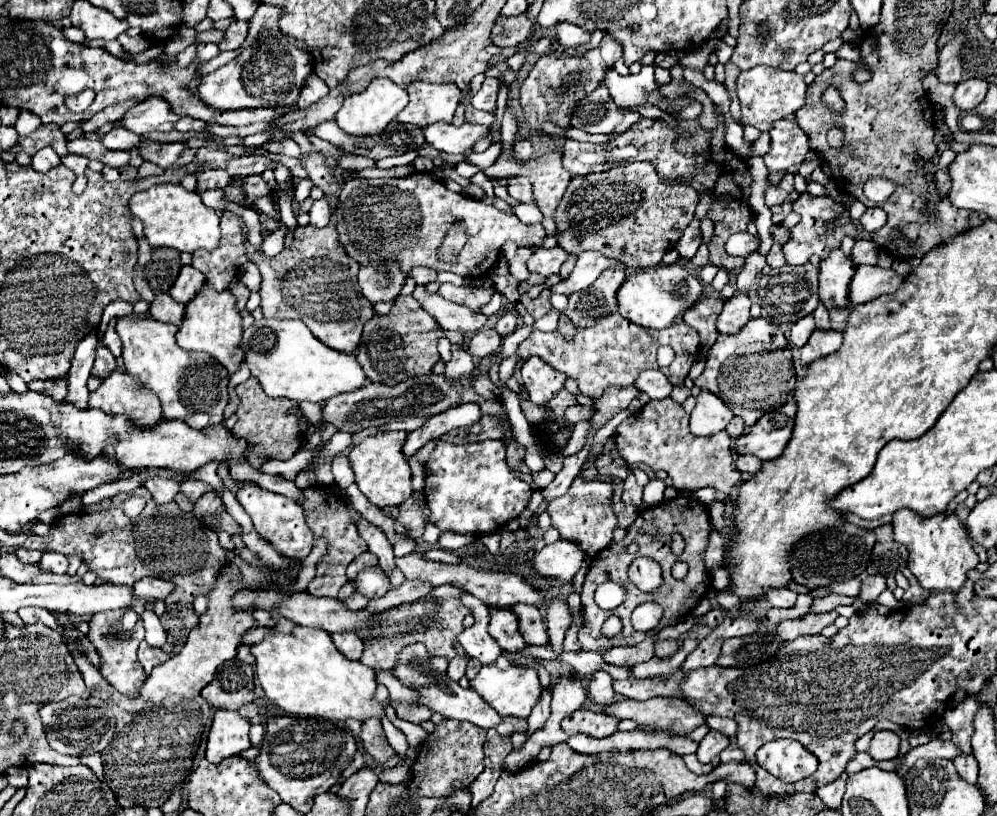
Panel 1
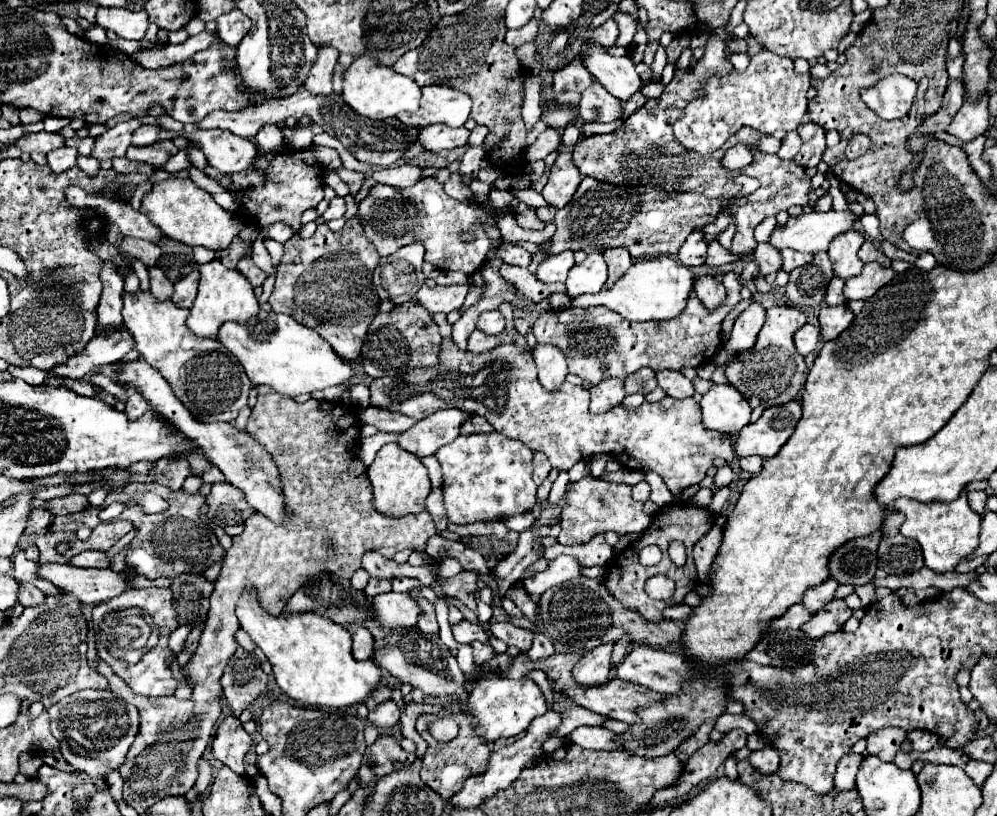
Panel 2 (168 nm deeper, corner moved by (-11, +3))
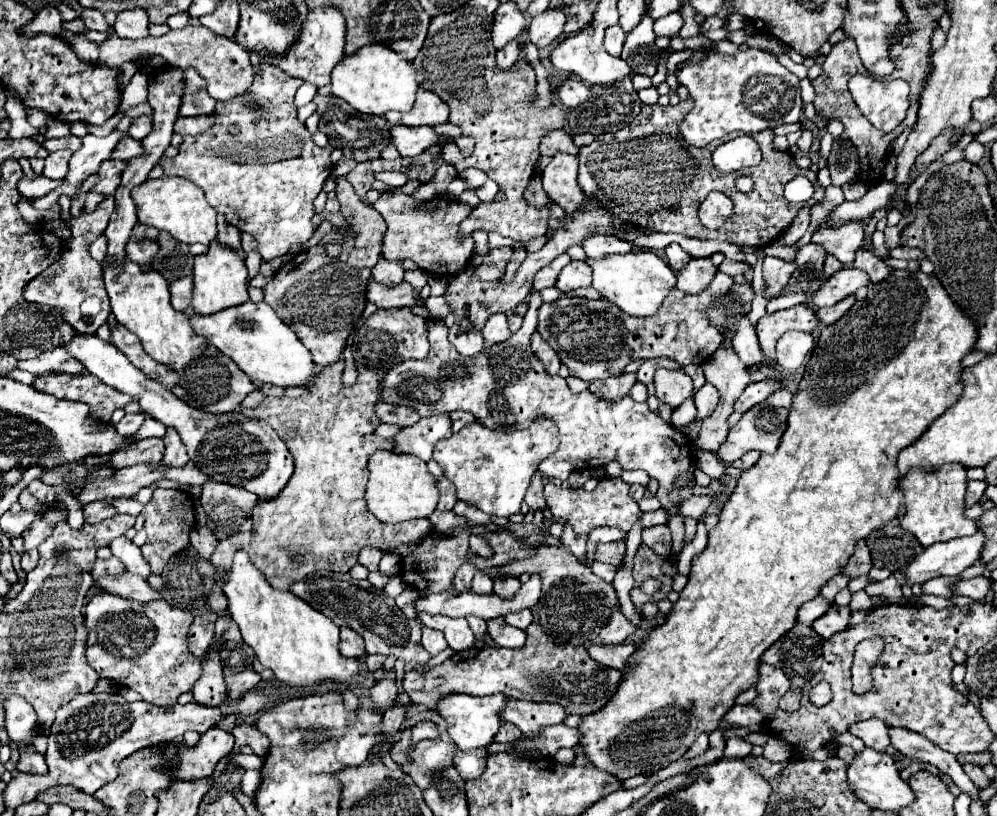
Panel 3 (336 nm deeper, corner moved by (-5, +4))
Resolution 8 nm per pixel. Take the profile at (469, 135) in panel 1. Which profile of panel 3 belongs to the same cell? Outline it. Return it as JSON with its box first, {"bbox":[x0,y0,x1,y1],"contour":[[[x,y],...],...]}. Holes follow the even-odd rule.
{"bbox":[390,126,438,156],"contour":[[[390,126],[390,138],[400,156],[418,156],[426,148],[438,144],[438,134],[432,126],[422,128],[406,128],[406,126]]]}

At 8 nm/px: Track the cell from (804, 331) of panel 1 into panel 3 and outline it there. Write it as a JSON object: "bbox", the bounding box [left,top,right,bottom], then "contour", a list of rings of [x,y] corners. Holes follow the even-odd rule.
{"bbox":[776,332,814,370],"contour":[[[786,332],[776,342],[776,362],[784,370],[796,370],[804,364],[814,342],[808,332]]]}

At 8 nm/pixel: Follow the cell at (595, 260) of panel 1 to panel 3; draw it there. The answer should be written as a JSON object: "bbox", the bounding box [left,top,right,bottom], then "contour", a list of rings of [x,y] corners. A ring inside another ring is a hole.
{"bbox":[556,260,592,292],"contour":[[[572,260],[560,274],[558,274],[558,282],[556,288],[560,292],[570,292],[570,290],[578,290],[578,288],[586,288],[592,284],[592,270],[586,262],[576,262]]]}

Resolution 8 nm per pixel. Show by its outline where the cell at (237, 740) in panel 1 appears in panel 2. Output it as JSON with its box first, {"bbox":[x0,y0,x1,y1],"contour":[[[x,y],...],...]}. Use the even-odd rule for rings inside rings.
{"bbox":[212,715,254,773],"contour":[[[228,715],[214,735],[212,753],[218,761],[234,769],[236,773],[244,773],[244,757],[248,751],[254,749],[252,735],[246,733],[240,719],[234,715]]]}

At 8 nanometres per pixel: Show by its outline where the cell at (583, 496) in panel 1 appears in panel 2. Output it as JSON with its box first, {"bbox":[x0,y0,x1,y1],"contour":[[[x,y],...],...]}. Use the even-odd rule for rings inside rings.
{"bbox":[558,477,650,545],"contour":[[[584,477],[576,483],[568,485],[568,505],[560,515],[562,531],[558,535],[558,543],[562,545],[584,545],[592,537],[604,531],[614,531],[618,535],[626,533],[642,533],[650,525],[650,517],[642,511],[642,503],[632,499],[632,487],[624,483],[608,483],[594,477]]]}

